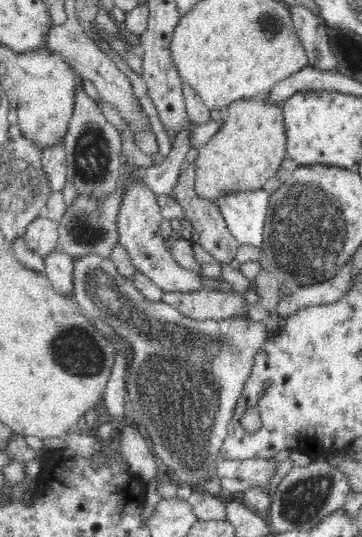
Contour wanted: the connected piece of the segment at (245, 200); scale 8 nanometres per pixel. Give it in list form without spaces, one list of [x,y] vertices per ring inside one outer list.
[[[233,190],[224,192],[214,201],[216,207],[220,210],[226,225],[232,235],[241,245],[253,245],[262,248],[262,233],[266,215],[268,214],[268,199],[271,194],[266,190]]]

